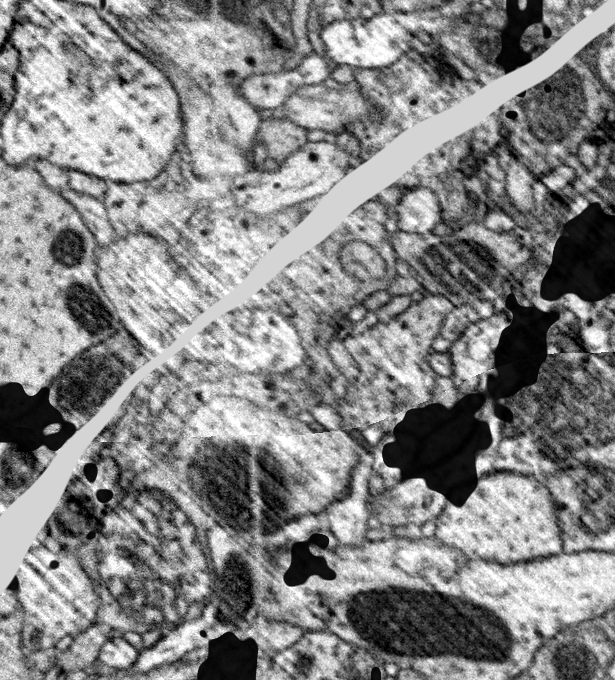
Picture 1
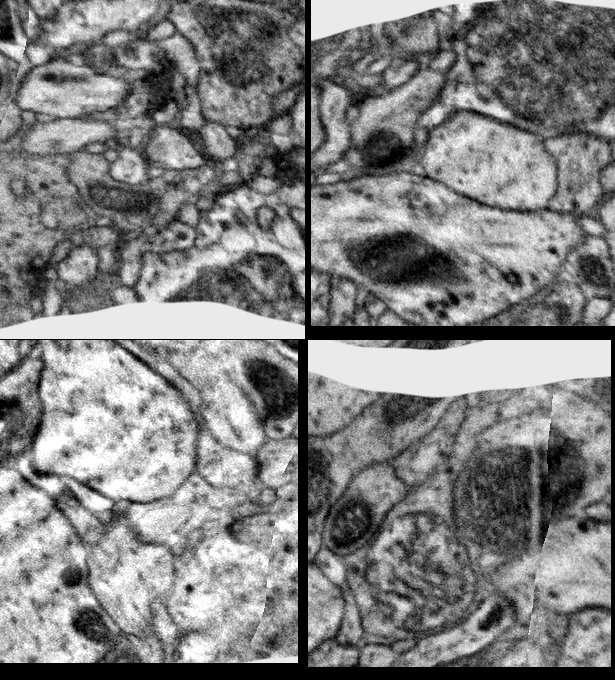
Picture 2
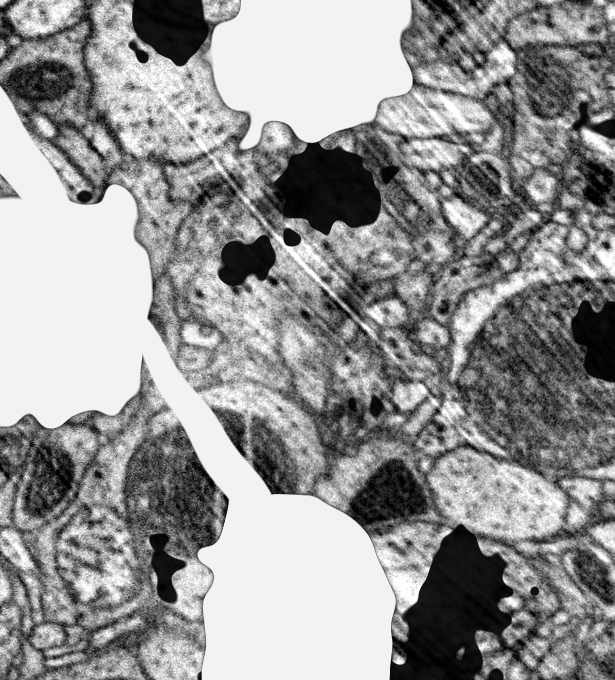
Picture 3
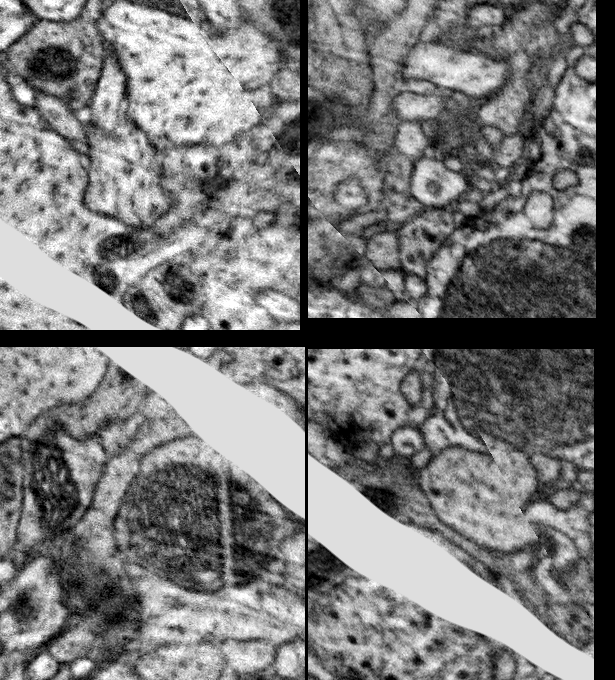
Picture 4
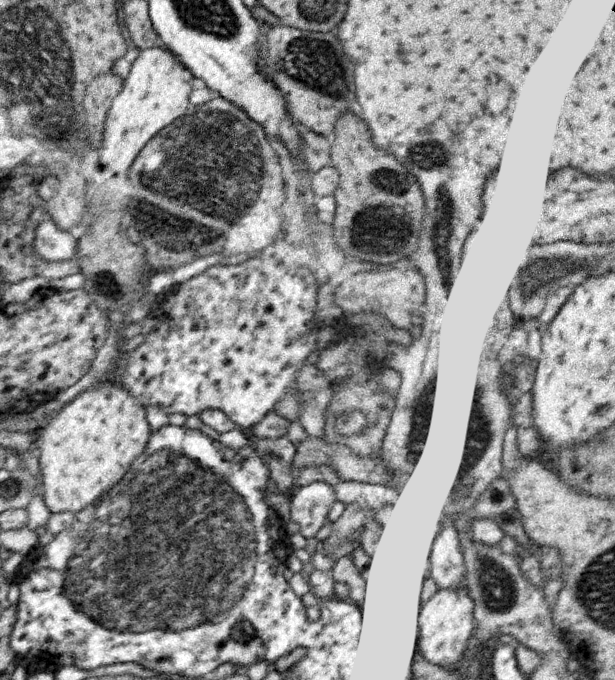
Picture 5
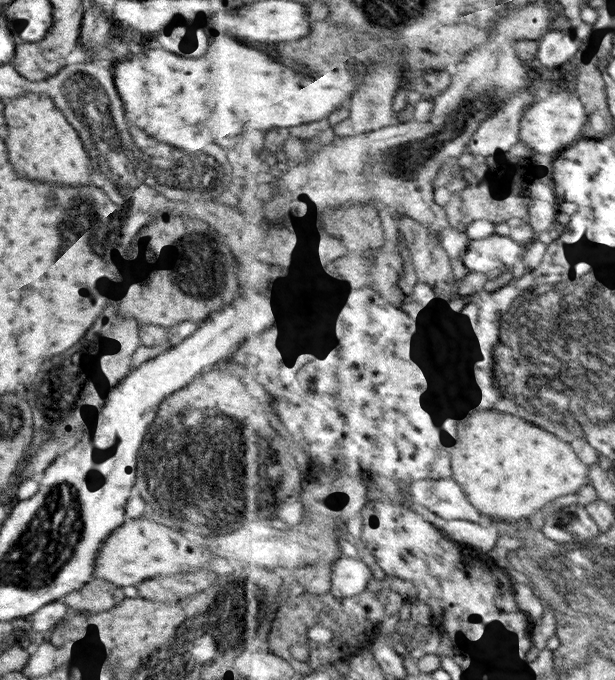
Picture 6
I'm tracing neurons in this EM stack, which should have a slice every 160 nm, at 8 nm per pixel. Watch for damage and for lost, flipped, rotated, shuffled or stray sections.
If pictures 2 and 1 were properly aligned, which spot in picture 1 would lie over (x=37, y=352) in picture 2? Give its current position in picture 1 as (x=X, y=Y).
(x=22, y=32)

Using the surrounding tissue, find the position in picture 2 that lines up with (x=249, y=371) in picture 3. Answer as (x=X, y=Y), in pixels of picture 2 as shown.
(x=539, y=400)

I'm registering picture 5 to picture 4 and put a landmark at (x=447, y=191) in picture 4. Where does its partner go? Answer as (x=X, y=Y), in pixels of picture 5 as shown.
(x=314, y=513)

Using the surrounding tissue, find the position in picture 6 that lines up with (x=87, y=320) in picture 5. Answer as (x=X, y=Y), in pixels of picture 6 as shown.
(x=389, y=526)

